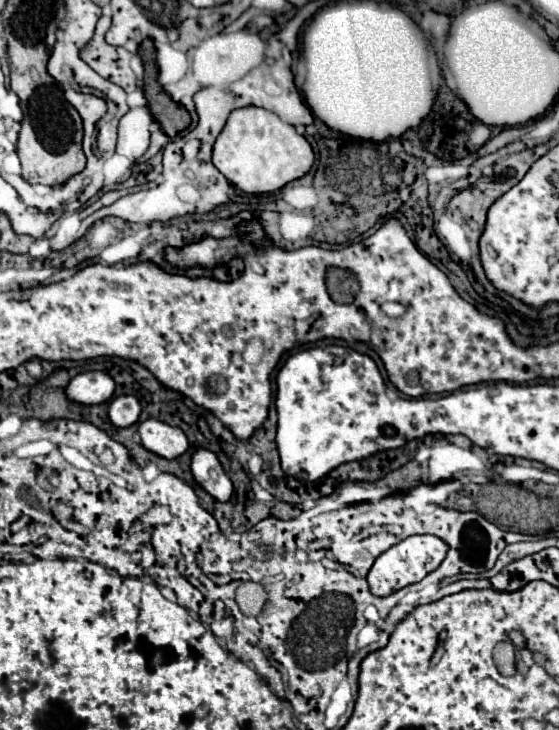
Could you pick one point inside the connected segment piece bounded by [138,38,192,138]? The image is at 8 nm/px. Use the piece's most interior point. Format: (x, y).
(173, 118)

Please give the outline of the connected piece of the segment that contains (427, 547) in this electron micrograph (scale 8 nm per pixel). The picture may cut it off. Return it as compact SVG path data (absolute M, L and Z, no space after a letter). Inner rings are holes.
M422 534L422 536L410 536L402 542L398 542L396 546L388 548L384 554L380 554L374 562L374 566L370 568L368 576L366 576L366 582L368 582L368 588L374 596L390 596L392 592L408 586L408 584L414 584L414 582L420 582L426 574L430 574L432 570L436 570L440 566L440 562L444 560L448 552L448 546L436 538L436 536L430 536L430 534Z

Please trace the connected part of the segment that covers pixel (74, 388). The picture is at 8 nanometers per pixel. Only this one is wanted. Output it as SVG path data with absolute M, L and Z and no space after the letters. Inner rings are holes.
M82 372L66 386L66 398L84 406L106 402L114 392L114 380L106 372Z

